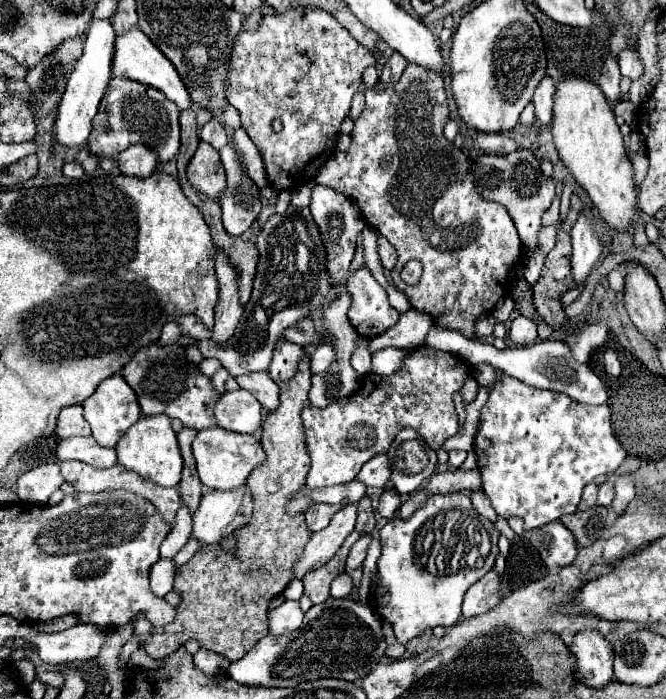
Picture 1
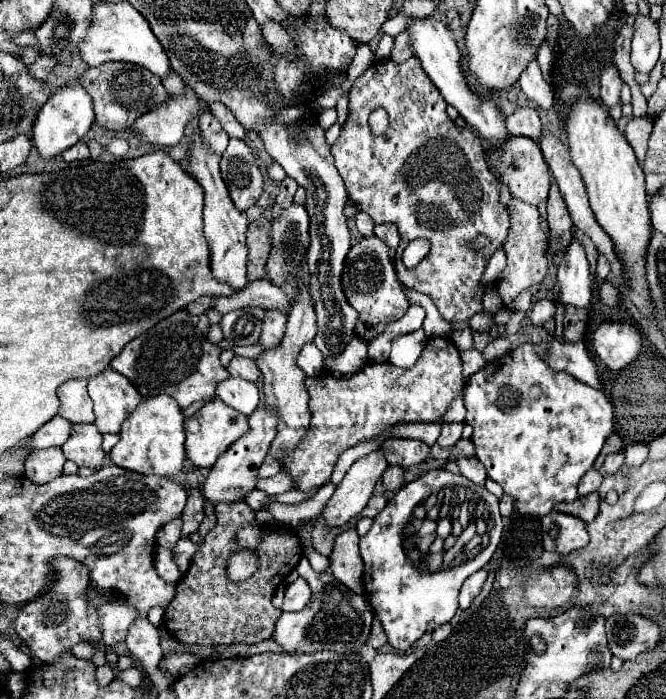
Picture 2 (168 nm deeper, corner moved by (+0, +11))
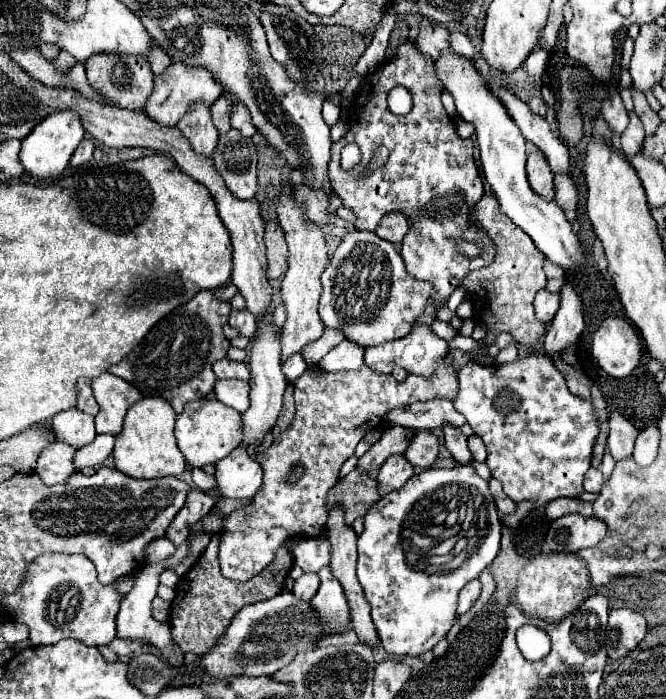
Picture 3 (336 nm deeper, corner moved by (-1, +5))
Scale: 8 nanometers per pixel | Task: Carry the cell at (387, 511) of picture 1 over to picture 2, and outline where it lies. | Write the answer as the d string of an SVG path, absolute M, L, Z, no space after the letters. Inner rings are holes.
M388 466L384 476L382 476L382 482L384 482L384 488L388 492L396 492L400 488L400 484L404 484L404 468Z

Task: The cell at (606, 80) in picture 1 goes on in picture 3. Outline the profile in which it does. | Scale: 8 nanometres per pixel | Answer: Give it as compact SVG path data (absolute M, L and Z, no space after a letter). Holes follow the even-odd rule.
M615 92L615 94L611 94L607 100L603 100L603 110L601 110L601 114L603 114L603 118L607 120L607 124L611 126L613 132L619 132L619 134L621 134L621 132L625 130L625 126L629 124L627 110L625 110L625 106L623 106L623 102L621 102L619 92Z

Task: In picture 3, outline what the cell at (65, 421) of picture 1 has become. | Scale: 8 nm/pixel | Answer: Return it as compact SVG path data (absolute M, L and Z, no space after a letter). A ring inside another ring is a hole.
M79 378L77 380L77 408L81 412L87 412L95 416L99 412L99 406L91 394L91 380L89 378Z

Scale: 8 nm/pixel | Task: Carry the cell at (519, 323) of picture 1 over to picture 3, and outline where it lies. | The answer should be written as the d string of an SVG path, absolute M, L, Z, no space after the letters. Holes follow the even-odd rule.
M541 290L533 302L535 306L535 316L539 322L549 324L553 320L553 314L557 312L559 306L559 294L551 294L547 290Z

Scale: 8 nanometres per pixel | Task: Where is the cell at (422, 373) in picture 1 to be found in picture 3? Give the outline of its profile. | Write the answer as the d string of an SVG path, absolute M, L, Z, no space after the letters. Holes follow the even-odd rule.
M451 356L441 358L435 374L409 374L403 382L397 382L391 374L379 374L369 366L335 374L315 366L297 378L293 382L297 408L293 426L281 440L273 440L265 454L257 456L263 468L261 492L251 506L229 514L225 520L219 548L221 574L233 582L247 582L267 568L285 538L319 536L327 522L327 492L337 484L339 468L353 456L361 436L381 426L393 408L407 408L415 402L437 398L453 402L459 392L457 380L457 368Z

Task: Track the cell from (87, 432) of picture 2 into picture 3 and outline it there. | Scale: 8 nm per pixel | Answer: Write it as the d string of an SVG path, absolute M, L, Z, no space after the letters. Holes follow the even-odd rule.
M77 408L57 414L57 418L53 418L51 424L57 434L57 440L65 442L77 450L91 444L97 436L93 416L81 414L81 410L77 410Z

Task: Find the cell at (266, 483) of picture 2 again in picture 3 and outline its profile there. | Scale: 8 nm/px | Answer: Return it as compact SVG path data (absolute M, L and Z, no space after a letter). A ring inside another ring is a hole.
M241 446L229 458L217 462L215 480L221 496L227 498L255 498L263 486L263 470Z

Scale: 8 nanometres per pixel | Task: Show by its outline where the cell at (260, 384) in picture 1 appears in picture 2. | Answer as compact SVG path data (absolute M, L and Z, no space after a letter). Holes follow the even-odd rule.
M234 356L226 370L230 372L230 376L242 376L242 378L252 380L252 382L256 382L262 376L256 362L252 358L244 358L244 356Z

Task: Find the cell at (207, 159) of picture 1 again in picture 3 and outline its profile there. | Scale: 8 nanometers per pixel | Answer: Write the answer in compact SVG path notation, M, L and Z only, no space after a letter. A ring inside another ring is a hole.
M223 94L213 106L211 106L211 118L213 118L213 124L217 128L217 132L223 136L231 130L229 126L229 110L231 110L231 98L227 94Z

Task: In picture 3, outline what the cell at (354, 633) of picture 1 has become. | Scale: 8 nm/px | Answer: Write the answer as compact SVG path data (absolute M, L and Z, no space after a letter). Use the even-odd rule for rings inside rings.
M323 566L319 572L321 586L311 600L311 608L317 614L321 626L333 634L345 632L351 628L351 612L341 584L333 578L331 570Z

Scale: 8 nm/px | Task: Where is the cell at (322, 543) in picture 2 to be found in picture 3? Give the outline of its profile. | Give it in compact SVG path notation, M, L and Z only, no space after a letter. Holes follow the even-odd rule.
M353 470L343 480L339 480L335 488L329 490L327 512L331 512L333 506L341 506L345 514L345 522L349 522L351 526L355 518L363 518L367 510L379 500L381 500L381 494L377 490L377 482L371 476L361 478L361 474Z

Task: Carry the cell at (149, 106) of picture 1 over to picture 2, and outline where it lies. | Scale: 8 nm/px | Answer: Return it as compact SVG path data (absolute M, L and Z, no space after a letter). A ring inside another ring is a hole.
M108 62L94 68L86 68L80 76L80 82L84 84L84 90L90 94L94 102L96 112L96 124L104 130L116 130L122 132L124 128L132 126L134 120L154 106L168 100L168 92L162 86L162 80L148 72L146 68L140 68L138 64L124 64L124 62Z

